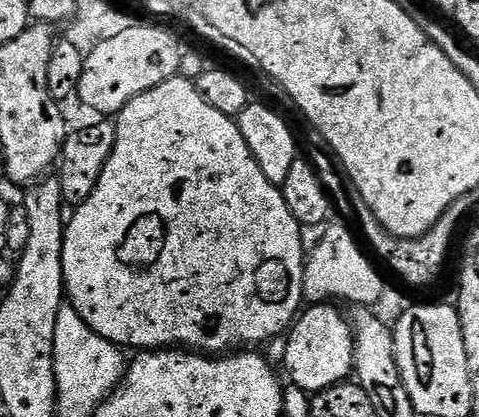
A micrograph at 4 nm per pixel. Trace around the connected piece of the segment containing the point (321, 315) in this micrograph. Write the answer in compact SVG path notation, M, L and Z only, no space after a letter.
M314 304L303 309L286 334L285 377L290 377L302 390L326 390L351 377L354 369L354 331L347 315L345 318L334 306L337 305Z

